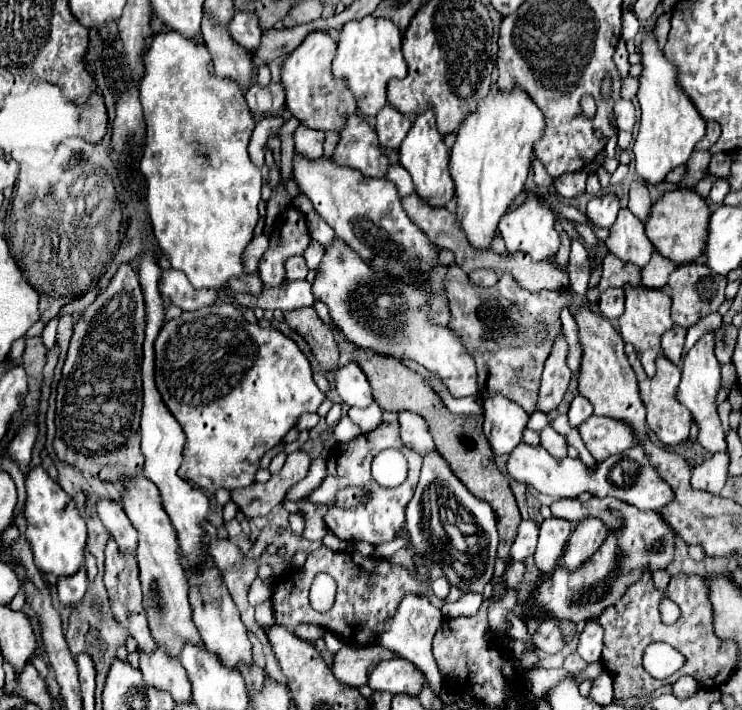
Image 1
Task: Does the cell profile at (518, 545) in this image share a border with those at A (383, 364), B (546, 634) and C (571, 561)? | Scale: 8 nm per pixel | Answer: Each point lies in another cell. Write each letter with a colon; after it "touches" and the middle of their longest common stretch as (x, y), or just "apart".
A: touches (513, 539)
B: apart
C: apart

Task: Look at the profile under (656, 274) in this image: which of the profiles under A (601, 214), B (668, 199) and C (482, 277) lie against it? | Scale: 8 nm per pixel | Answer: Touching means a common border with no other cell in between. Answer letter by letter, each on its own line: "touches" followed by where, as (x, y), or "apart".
A: apart
B: touches (662, 255)
C: apart

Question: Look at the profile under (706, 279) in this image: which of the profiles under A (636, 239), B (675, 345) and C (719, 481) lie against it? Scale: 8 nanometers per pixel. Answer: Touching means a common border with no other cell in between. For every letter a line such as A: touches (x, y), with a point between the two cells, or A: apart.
A: apart
B: touches (680, 325)
C: apart

